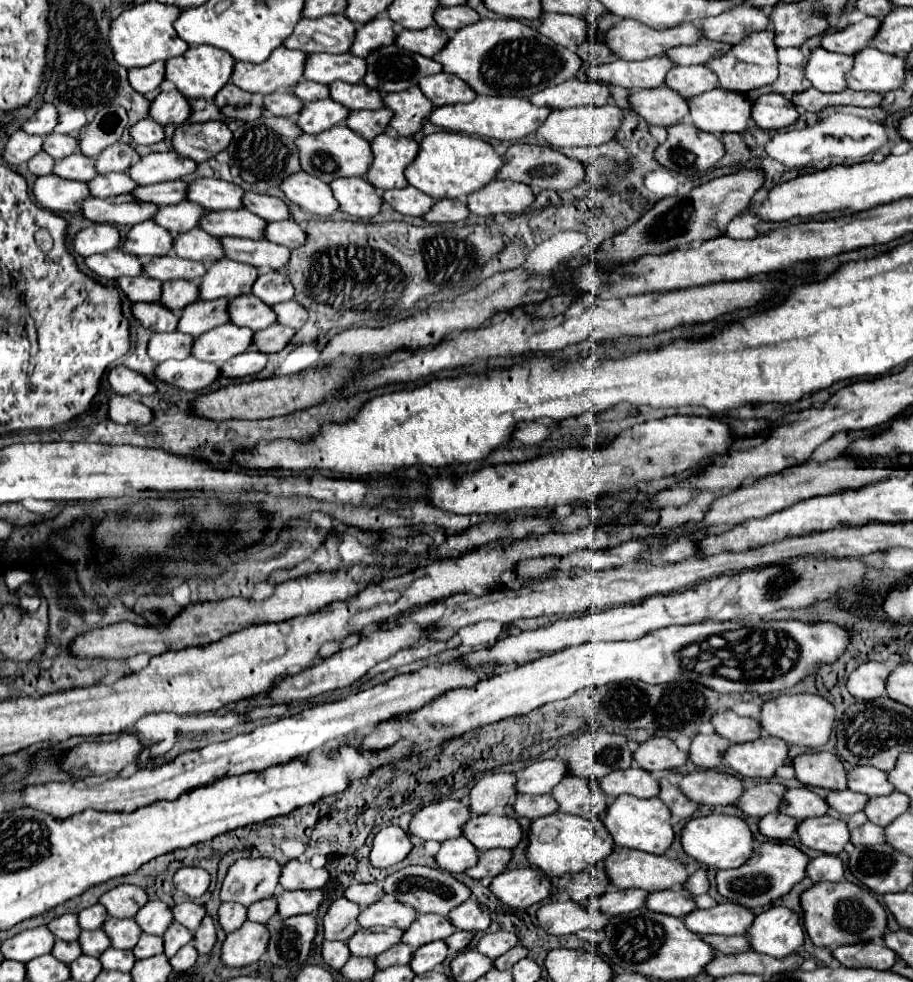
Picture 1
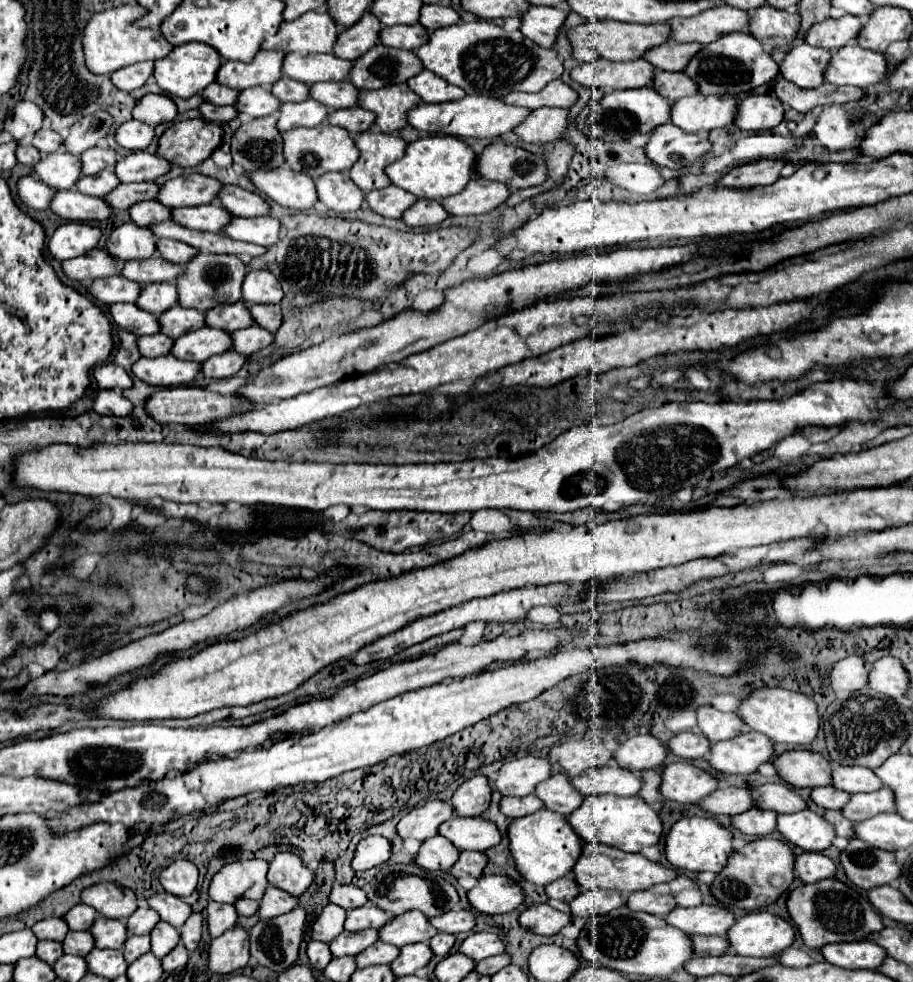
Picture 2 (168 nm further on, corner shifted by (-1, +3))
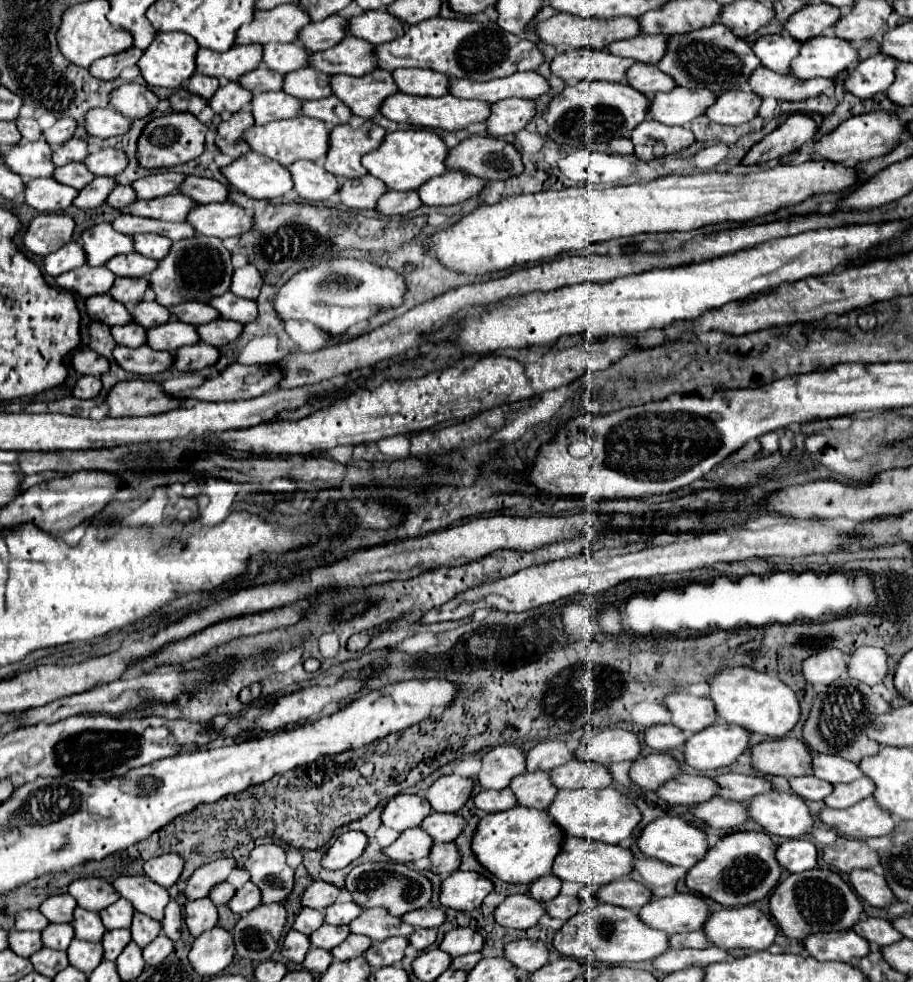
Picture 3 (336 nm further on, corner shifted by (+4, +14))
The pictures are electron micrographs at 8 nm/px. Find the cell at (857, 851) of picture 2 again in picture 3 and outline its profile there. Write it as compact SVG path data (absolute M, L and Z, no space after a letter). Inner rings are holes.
M839 837L833 845L825 847L823 859L843 873L851 873L853 869L875 869L881 861L875 849L853 837Z

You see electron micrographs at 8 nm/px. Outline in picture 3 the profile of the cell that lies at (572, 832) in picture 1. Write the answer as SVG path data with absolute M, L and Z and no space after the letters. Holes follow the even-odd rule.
M517 805L509 811L489 813L481 819L477 835L473 837L475 857L501 881L507 883L531 883L551 873L555 857L561 853L563 833L547 811L535 807Z

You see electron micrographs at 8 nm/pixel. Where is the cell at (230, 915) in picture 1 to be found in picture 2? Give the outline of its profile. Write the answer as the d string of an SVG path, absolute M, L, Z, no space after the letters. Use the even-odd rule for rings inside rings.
M210 902L208 904L208 916L206 916L206 922L208 922L208 932L212 938L224 934L226 930L230 930L234 924L236 924L236 918L238 918L238 912L232 904L218 904L218 902Z

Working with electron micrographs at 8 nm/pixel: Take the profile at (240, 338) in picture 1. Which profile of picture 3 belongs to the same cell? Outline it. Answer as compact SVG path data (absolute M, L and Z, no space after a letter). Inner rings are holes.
M169 321L165 325L157 325L153 329L149 329L147 333L147 345L151 345L153 349L159 349L159 351L171 351L175 353L179 347L173 347L173 345L195 345L199 343L201 337L195 329L195 325L187 325L183 321Z

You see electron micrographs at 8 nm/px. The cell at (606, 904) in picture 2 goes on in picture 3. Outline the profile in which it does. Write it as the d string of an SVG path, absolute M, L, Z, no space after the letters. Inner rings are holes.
M557 895L553 901L547 903L549 917L571 919L575 913L579 913L579 909L581 909L581 899L577 899L577 895Z

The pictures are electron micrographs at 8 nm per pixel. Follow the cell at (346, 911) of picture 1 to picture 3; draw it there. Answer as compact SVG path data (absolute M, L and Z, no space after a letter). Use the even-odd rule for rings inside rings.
M305 907L299 917L295 919L293 923L293 929L305 933L305 935L311 935L315 929L319 929L323 925L323 913L319 909L311 909L311 907Z

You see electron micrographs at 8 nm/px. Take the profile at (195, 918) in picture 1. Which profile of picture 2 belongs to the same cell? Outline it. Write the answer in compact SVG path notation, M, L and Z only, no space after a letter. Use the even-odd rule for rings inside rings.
M158 892L150 898L146 898L146 904L158 912L160 920L172 924L174 928L180 928L186 922L186 918L192 914L192 908L186 902L182 902L180 898L172 896L168 892Z

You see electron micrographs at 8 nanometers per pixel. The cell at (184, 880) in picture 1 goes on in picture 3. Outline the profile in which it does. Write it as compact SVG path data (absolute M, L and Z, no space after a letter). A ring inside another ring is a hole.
M165 853L149 859L143 869L151 881L157 881L161 887L171 887L183 873L183 857L177 853Z

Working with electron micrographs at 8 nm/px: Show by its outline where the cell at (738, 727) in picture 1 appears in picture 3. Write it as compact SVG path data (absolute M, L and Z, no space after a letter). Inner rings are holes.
M673 693L665 699L665 703L673 715L671 723L687 735L697 733L719 719L715 703L711 699L695 697L689 693Z

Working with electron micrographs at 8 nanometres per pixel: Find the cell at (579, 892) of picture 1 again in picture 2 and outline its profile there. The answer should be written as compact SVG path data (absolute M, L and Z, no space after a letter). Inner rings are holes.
M564 876L564 878L548 884L544 890L546 890L548 900L564 900L564 902L570 902L572 898L576 898L580 894L578 884L570 876Z

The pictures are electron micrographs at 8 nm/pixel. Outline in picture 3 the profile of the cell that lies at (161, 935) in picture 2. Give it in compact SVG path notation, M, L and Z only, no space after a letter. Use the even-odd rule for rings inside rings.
M135 913L135 921L131 925L131 933L133 933L133 941L139 947L147 947L159 933L161 933L161 923L155 921L153 917L147 917L143 913Z

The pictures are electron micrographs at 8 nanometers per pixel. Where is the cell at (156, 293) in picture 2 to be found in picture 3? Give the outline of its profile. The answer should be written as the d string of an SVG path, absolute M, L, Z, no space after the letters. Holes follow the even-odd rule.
M117 277L115 285L111 287L111 297L123 301L125 305L137 305L143 301L147 289L149 289L147 277L123 277L123 279Z

